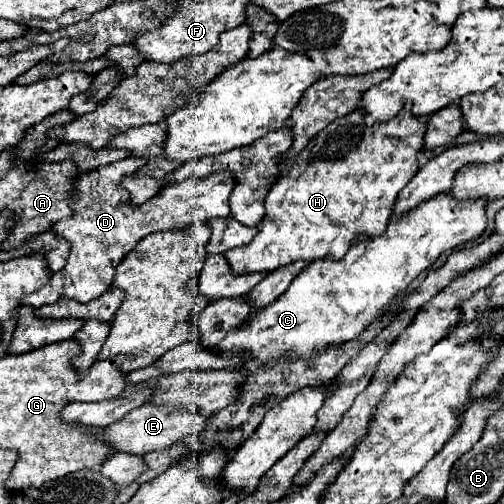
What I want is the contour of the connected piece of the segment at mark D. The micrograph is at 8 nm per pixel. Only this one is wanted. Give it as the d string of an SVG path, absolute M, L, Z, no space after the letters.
M128 156L128 158L112 162L108 166L100 166L92 172L84 172L76 178L74 188L72 188L72 210L74 210L74 214L68 220L60 220L50 228L50 232L58 234L58 236L62 236L70 242L70 256L68 256L66 266L60 272L52 274L52 276L58 274L62 278L62 296L60 296L60 299L68 298L68 300L76 300L76 302L90 302L90 300L102 296L110 288L114 270L120 264L120 260L148 234L178 230L178 228L184 228L184 226L188 226L192 222L198 222L198 220L206 222L210 218L224 218L224 216L230 214L228 198L230 198L230 192L234 188L234 178L228 172L214 172L214 174L204 176L204 178L188 178L188 180L178 182L178 184L168 184L148 202L144 202L140 206L130 204L128 202L128 190L122 186L122 178L136 172L142 164L146 164L144 158Z

